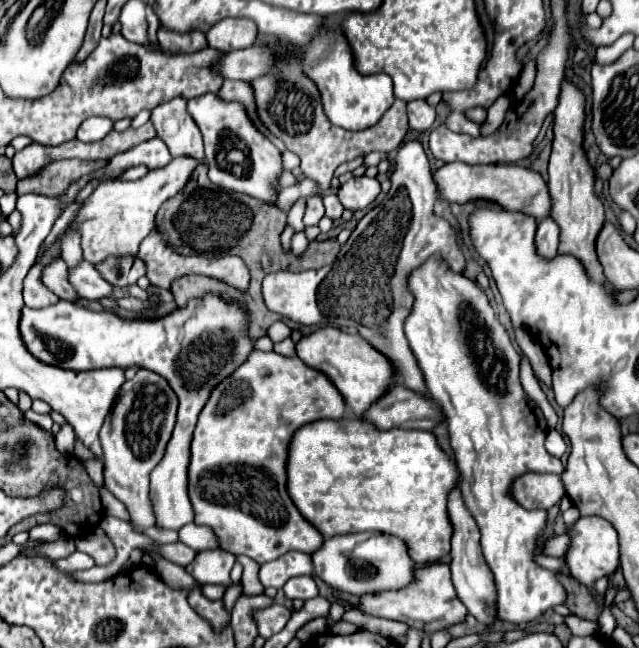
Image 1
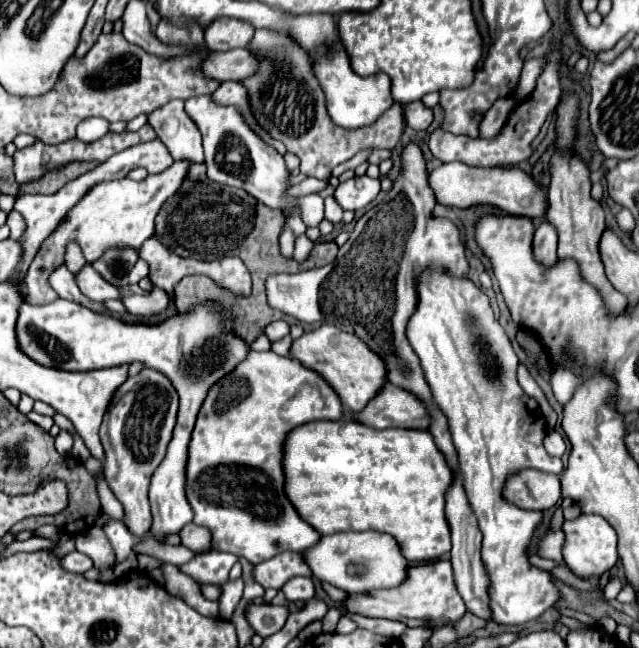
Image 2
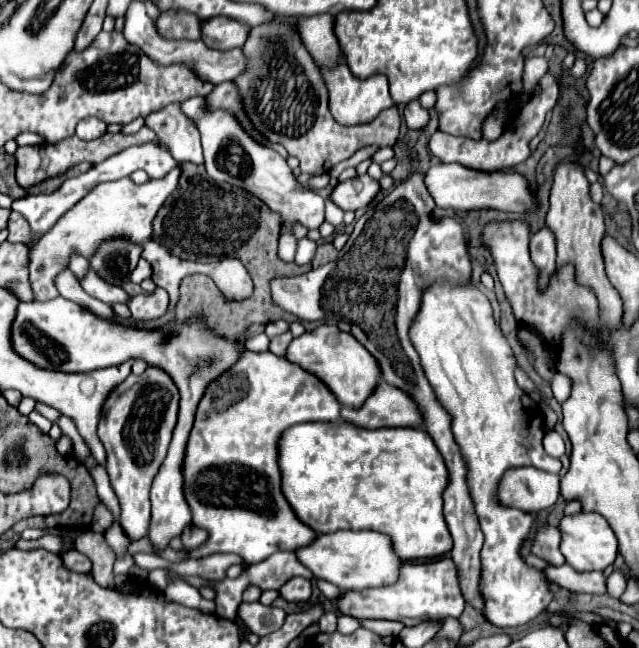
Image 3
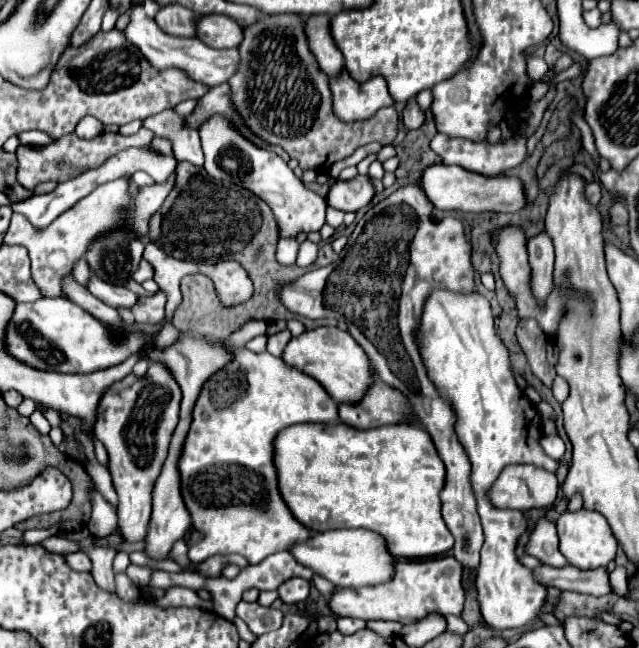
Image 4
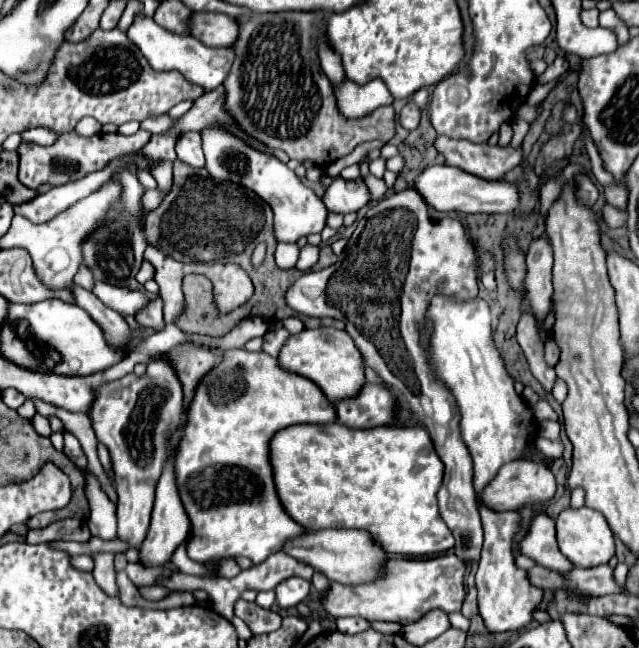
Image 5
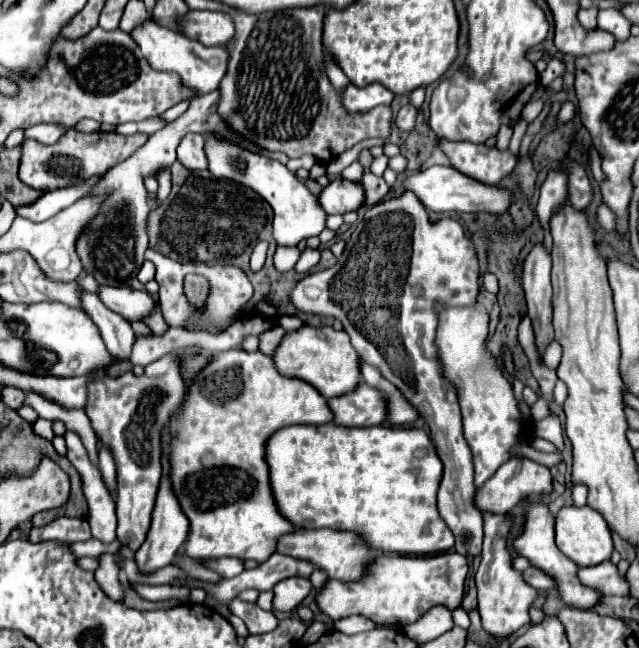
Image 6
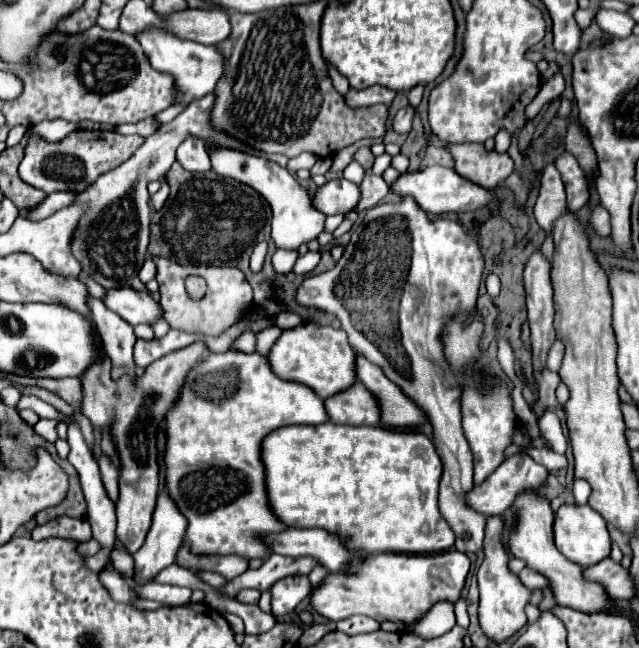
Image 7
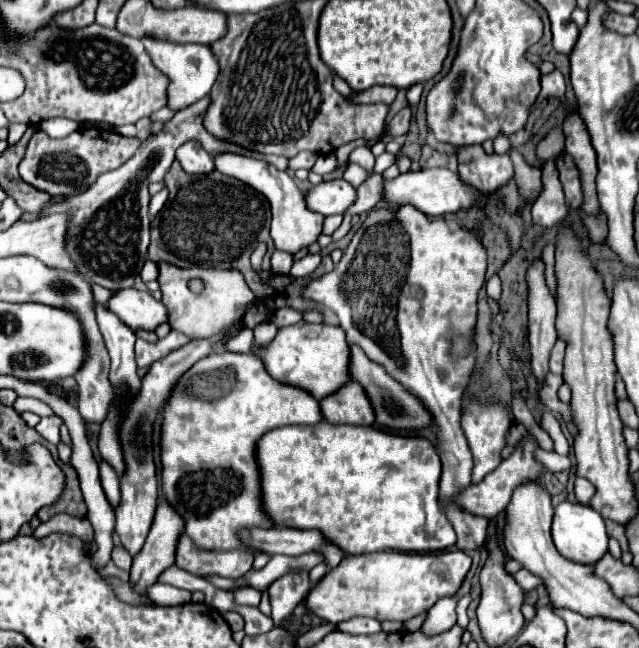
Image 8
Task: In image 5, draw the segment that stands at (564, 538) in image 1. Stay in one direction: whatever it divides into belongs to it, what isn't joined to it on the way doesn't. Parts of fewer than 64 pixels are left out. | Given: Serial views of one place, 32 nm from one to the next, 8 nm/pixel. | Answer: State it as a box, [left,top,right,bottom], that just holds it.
[520,514,572,572]

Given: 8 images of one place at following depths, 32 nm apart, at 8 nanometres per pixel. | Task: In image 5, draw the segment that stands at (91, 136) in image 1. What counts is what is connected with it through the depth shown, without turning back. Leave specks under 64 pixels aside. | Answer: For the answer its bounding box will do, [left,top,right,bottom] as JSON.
[76,118,102,136]

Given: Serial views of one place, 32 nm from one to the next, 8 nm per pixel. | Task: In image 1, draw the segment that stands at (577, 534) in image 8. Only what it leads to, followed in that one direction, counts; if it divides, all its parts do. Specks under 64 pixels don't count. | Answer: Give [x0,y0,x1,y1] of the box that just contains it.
[566,516,620,588]

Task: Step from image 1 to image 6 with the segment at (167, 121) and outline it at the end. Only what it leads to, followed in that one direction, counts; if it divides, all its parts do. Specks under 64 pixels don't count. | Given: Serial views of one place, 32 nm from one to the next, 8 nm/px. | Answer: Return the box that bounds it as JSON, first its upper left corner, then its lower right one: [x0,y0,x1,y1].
[138,118,208,170]

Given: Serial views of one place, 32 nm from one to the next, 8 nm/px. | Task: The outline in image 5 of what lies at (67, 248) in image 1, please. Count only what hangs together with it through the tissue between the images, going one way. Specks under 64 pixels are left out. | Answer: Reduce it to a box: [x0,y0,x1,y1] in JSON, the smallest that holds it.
[74,264,94,290]

